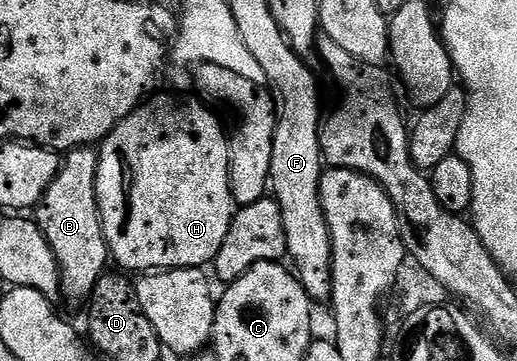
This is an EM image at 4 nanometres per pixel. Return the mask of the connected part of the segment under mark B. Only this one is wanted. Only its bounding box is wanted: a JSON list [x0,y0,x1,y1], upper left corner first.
[35,146,111,303]

